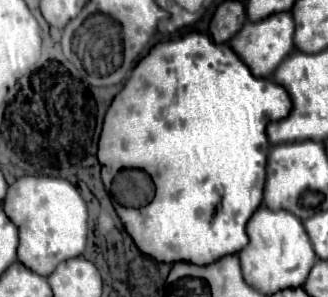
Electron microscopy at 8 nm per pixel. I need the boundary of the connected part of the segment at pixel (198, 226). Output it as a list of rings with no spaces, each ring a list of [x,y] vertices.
[[[190,32],[183,38],[169,40],[157,44],[133,70],[131,78],[125,82],[123,90],[113,98],[107,118],[103,122],[103,134],[99,138],[99,162],[101,162],[101,172],[119,172],[121,168],[139,168],[145,170],[153,180],[155,180],[155,200],[151,200],[151,206],[145,208],[125,208],[125,206],[115,206],[125,230],[129,236],[135,240],[137,248],[153,256],[159,262],[195,262],[197,266],[207,266],[223,254],[237,254],[243,246],[247,246],[247,234],[245,226],[257,206],[263,200],[263,182],[265,182],[265,162],[267,162],[267,152],[269,152],[269,140],[265,134],[265,128],[273,120],[287,118],[291,112],[291,98],[287,90],[267,78],[257,78],[251,74],[251,70],[241,62],[241,58],[227,46],[227,44],[215,44],[207,34],[200,32]]]

